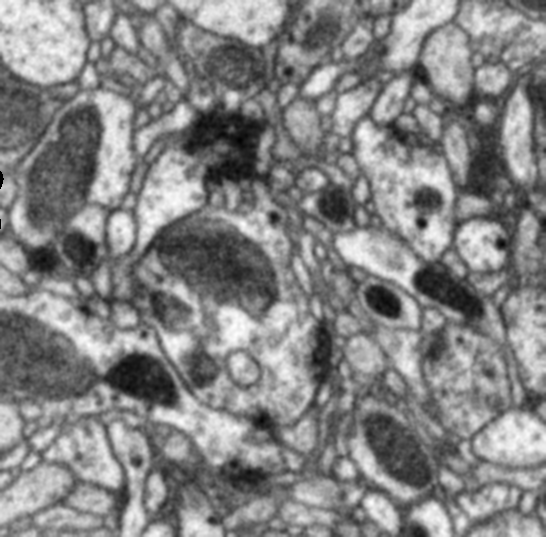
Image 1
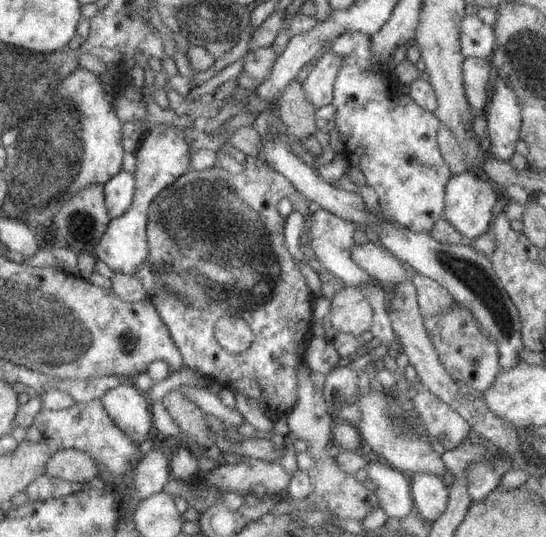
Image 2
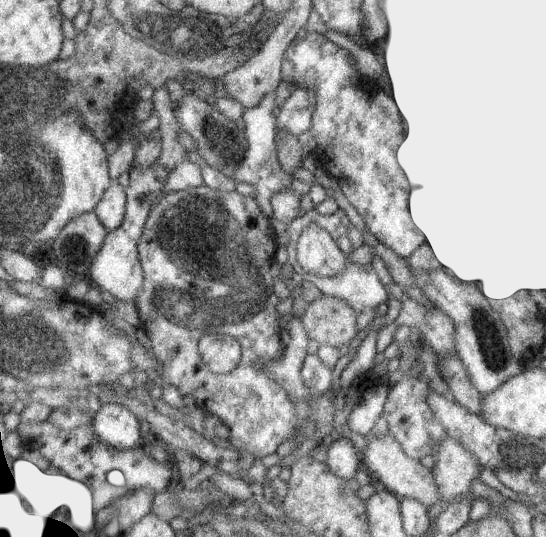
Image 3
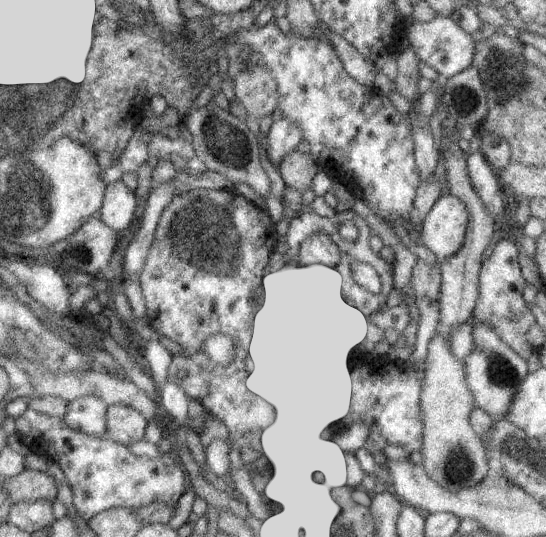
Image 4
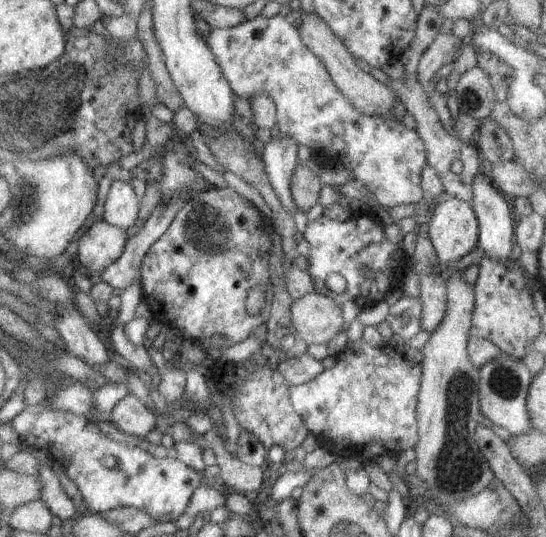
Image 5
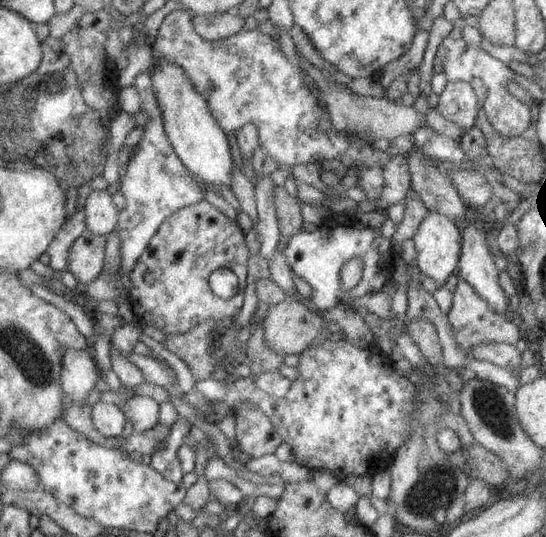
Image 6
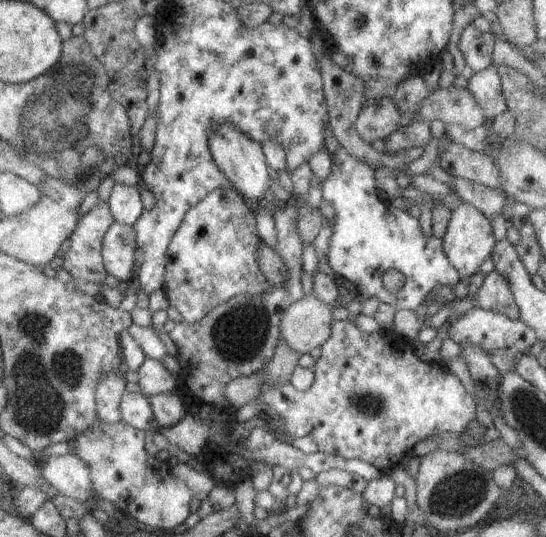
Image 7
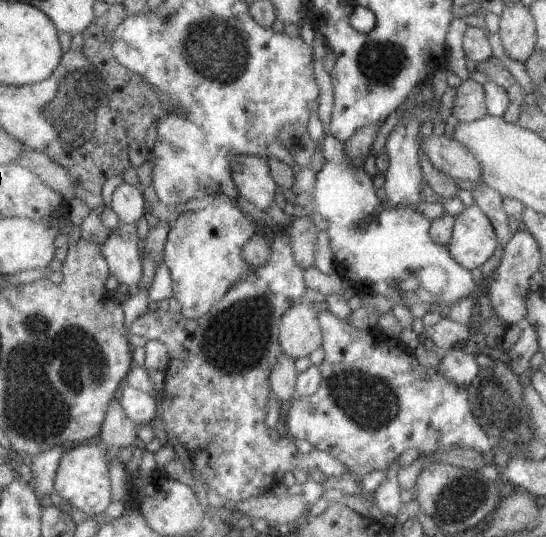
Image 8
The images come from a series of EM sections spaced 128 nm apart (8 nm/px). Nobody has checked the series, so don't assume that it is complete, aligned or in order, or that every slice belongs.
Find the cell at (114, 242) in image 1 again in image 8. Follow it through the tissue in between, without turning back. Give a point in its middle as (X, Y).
(129, 203)

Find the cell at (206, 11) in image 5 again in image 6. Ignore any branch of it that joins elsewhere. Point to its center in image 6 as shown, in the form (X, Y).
(218, 26)

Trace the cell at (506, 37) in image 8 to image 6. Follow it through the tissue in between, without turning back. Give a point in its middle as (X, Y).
(497, 22)

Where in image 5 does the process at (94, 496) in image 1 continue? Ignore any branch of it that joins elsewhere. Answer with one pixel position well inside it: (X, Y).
(13, 490)

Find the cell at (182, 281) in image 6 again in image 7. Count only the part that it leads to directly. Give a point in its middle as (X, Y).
(215, 257)

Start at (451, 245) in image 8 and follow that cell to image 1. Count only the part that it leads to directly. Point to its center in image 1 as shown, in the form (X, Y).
(482, 242)

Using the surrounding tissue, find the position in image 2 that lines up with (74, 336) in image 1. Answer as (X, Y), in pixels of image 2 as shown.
(68, 304)

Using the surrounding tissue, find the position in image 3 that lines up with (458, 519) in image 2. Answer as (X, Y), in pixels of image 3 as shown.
(446, 532)

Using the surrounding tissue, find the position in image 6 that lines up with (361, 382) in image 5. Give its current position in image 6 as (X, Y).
(337, 392)

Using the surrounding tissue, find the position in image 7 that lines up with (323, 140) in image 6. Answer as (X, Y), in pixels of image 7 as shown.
(346, 130)

